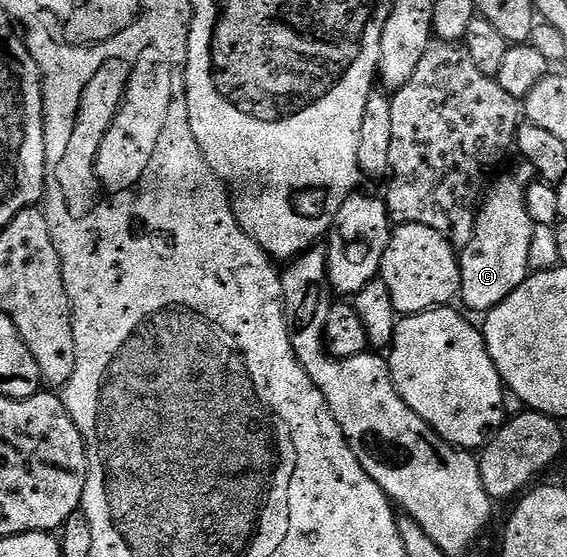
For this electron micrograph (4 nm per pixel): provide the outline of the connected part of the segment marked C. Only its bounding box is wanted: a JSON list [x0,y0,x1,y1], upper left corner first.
[460,161,536,312]

